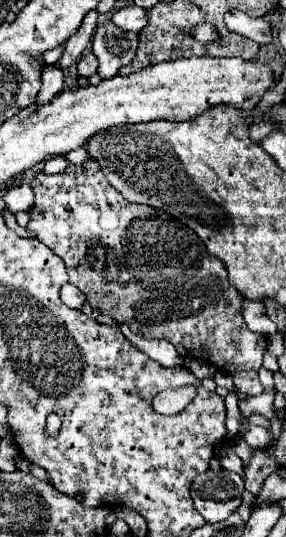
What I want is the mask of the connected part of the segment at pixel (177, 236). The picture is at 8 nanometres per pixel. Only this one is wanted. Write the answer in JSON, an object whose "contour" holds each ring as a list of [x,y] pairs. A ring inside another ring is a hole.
{"contour":[[[93,158],[85,164],[69,166],[55,176],[39,172],[31,180],[31,188],[35,192],[35,204],[29,208],[27,228],[65,262],[71,284],[87,296],[91,308],[129,326],[131,332],[143,338],[177,340],[177,344],[193,346],[195,350],[203,346],[209,362],[215,366],[227,364],[227,372],[233,376],[235,388],[241,394],[263,394],[265,388],[259,382],[259,368],[263,364],[267,340],[247,328],[241,316],[243,296],[229,284],[225,264],[207,252],[205,244],[191,228],[163,210],[129,204],[123,194],[115,192]]]}

